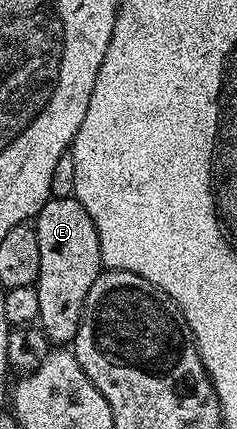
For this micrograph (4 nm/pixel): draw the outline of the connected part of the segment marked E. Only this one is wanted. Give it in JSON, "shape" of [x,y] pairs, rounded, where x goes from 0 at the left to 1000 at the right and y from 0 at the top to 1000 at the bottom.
{"shape":[[[215,462],[148,508],[165,555],[165,648],[148,664],[165,685],[169,762],[241,807],[274,807],[325,783],[342,725],[401,648],[435,632],[418,545],[401,517],[321,462]]]}

